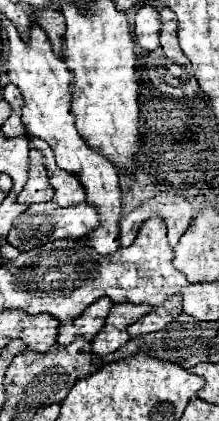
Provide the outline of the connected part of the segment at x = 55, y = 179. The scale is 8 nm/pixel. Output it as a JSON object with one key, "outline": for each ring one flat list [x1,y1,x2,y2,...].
{"outline":[[30,140,30,144,32,144,32,148,44,152,48,180,50,180,50,186,54,188,54,202,58,206,76,206,76,204,84,202,86,194,82,192,82,188,78,188,78,180,74,180,74,176,70,176,70,172,62,172,54,164,52,148,44,140]]}

